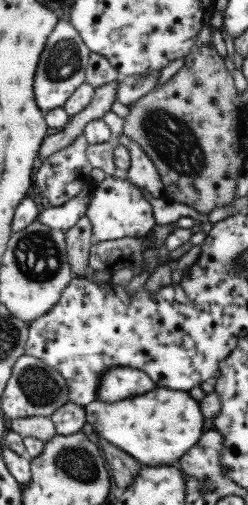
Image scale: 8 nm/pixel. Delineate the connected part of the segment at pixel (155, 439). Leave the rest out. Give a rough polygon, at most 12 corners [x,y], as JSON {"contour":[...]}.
{"contour":[[158,386],[86,406],[87,430],[143,465],[176,466],[205,426]]}

